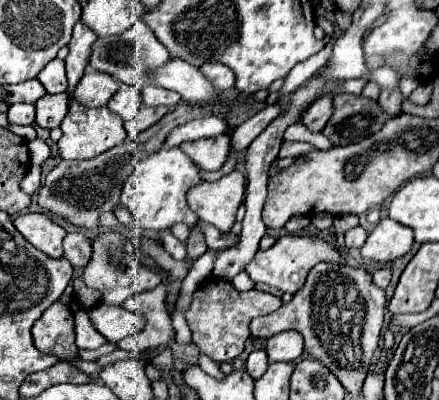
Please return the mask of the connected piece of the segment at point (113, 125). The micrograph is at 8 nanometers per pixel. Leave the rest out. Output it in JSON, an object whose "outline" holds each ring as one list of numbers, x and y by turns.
{"outline":[[72,98,68,114,60,124,60,130,62,138,58,140,58,156,62,160,88,160,126,140,124,120,118,118,118,114,108,108,82,108,82,104,74,102]]}

